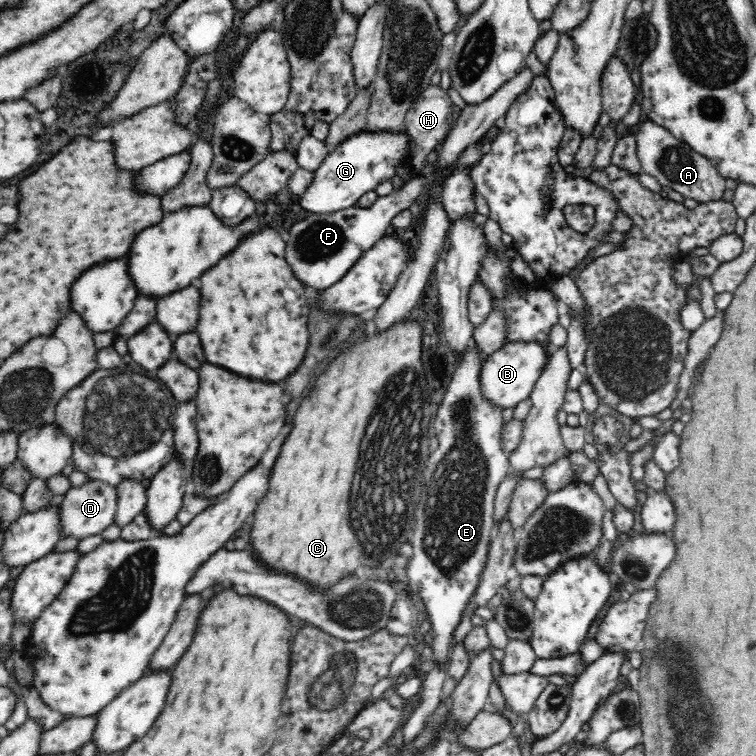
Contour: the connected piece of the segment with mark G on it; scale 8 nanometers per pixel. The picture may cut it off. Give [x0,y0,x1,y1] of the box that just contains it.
[296,133,409,214]

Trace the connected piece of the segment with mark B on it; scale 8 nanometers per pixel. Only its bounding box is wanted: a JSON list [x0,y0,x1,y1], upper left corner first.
[478,343,547,410]

